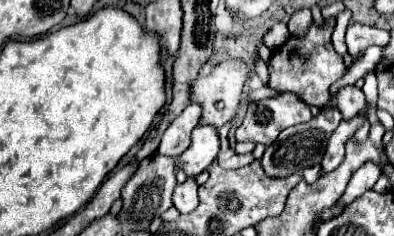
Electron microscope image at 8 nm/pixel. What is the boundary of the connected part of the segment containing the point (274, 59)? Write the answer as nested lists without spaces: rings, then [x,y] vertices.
[[[334,17],[324,19],[322,27],[312,23],[310,29],[302,37],[288,39],[280,47],[276,47],[272,51],[270,63],[268,63],[268,73],[270,73],[268,75],[268,87],[274,91],[294,93],[304,103],[322,109],[330,99],[328,87],[346,73],[346,65],[344,65],[342,57],[334,51],[332,41],[330,41],[334,25],[336,25]]]

